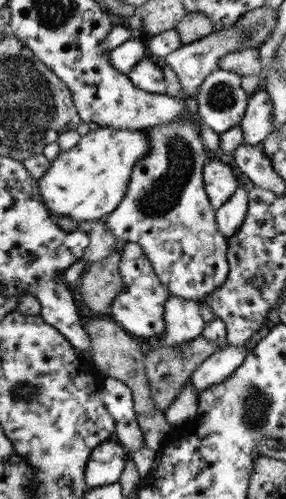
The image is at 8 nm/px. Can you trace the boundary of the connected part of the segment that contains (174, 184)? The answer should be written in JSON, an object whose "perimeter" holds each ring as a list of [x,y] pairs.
{"perimeter":[[[180,90],[179,95],[175,97],[186,103],[188,109],[194,111],[192,120],[180,120],[146,129],[146,135],[150,139],[149,152],[134,166],[134,171],[130,174],[128,190],[122,202],[119,202],[108,216],[106,227],[114,233],[116,239],[125,243],[136,242],[142,247],[160,282],[171,296],[198,302],[224,284],[230,267],[227,259],[227,237],[218,230],[215,210],[204,188],[203,172],[208,154],[200,140],[202,134],[198,132],[198,124],[194,120],[194,117],[198,117],[195,111],[195,96],[196,94],[192,97],[184,97]]]}

